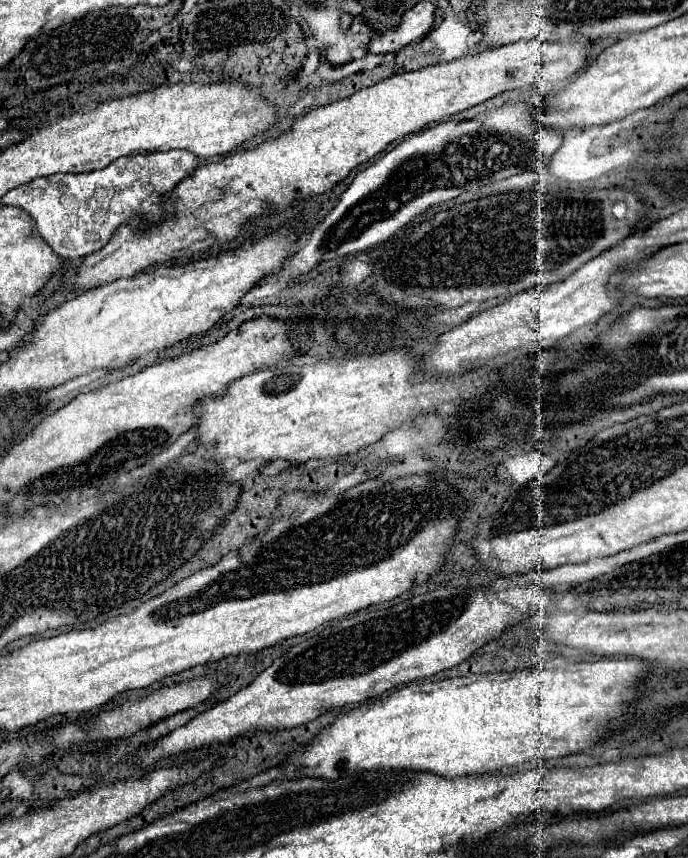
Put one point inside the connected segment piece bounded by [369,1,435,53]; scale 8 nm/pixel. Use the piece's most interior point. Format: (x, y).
(418, 21)

